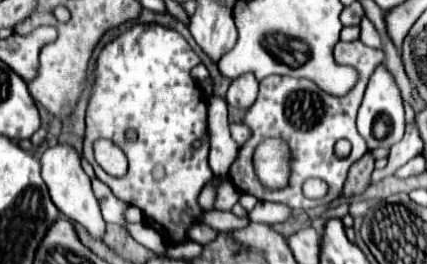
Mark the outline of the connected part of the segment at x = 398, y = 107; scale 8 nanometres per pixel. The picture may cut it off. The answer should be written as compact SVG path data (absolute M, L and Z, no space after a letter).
M379 65L373 73L373 77L369 79L363 103L359 107L359 115L357 115L357 129L361 133L361 137L367 141L369 149L391 149L395 143L401 141L403 133L405 133L405 111L403 111L403 101L399 95L399 87L393 79L393 75L385 69L385 65Z

